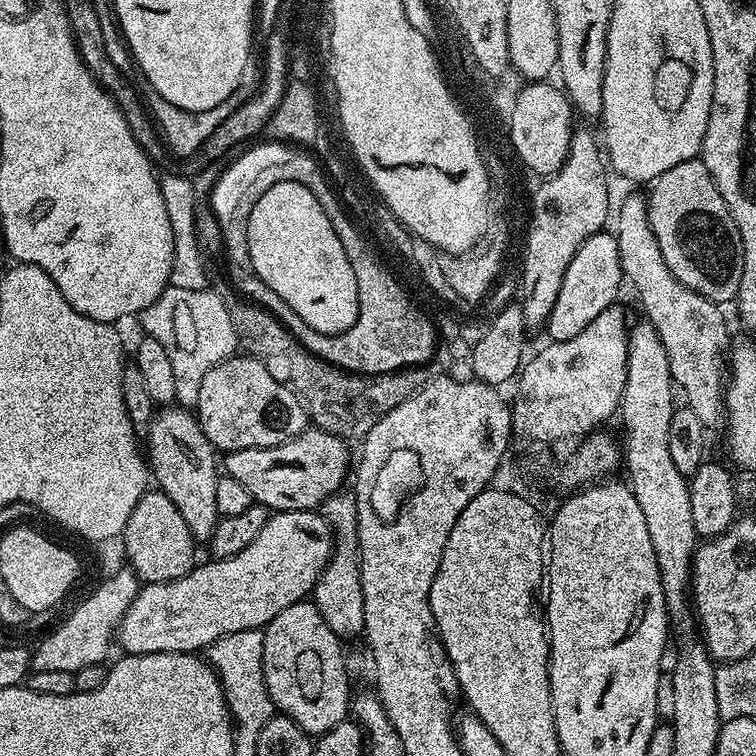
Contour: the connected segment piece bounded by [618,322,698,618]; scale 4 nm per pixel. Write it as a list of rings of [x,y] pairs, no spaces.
[[[647,322],[633,323],[628,333],[628,365],[626,366],[626,384],[622,390],[618,420],[624,423],[624,444],[622,440],[622,468],[628,471],[626,483],[631,488],[634,498],[638,498],[638,506],[642,514],[646,514],[646,527],[650,529],[650,542],[654,545],[654,554],[658,562],[658,570],[662,578],[664,601],[668,607],[669,617],[689,615],[690,581],[692,579],[692,557],[698,547],[698,537],[694,530],[694,517],[690,514],[689,477],[675,468],[670,459],[668,448],[668,427],[674,401],[672,401],[674,385],[670,374],[670,362],[666,358],[666,350],[654,330]]]

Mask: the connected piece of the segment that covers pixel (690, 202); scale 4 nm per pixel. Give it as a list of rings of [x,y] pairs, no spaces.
[[[703,159],[678,162],[678,166],[670,166],[657,180],[651,181],[648,202],[650,230],[654,230],[654,238],[658,238],[658,250],[662,250],[662,258],[666,258],[666,266],[670,266],[670,274],[682,282],[690,290],[702,294],[721,306],[735,301],[740,294],[742,270],[744,269],[744,247],[738,234],[738,226],[734,226],[734,218],[730,218],[730,210],[718,194],[718,186],[706,170]]]

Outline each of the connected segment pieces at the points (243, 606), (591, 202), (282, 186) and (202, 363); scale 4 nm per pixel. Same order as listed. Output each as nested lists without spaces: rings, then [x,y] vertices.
[[[319,511],[272,512],[268,517],[266,526],[262,526],[262,531],[258,533],[258,538],[254,538],[254,542],[250,542],[250,546],[246,546],[246,550],[242,550],[239,554],[234,554],[234,558],[226,558],[225,560],[212,558],[209,559],[209,564],[204,564],[204,562],[197,563],[196,567],[190,570],[190,574],[186,574],[177,580],[158,582],[157,584],[144,584],[137,591],[136,597],[130,602],[130,606],[122,618],[118,629],[118,644],[124,647],[123,651],[125,653],[134,656],[158,654],[159,652],[190,652],[196,654],[201,650],[207,649],[208,645],[226,634],[234,634],[238,630],[250,630],[251,628],[263,629],[275,616],[282,614],[282,610],[286,610],[286,606],[294,606],[298,601],[305,599],[311,593],[312,587],[316,585],[322,570],[326,566],[326,562],[332,557],[333,539],[332,527],[324,521]]]
[[[577,127],[573,131],[572,137],[570,138],[570,150],[566,154],[566,162],[556,171],[552,176],[541,179],[540,185],[536,188],[536,193],[532,196],[532,221],[528,224],[528,241],[524,244],[524,256],[522,252],[522,264],[524,260],[524,297],[518,300],[520,309],[522,310],[522,318],[524,319],[525,329],[532,330],[532,328],[543,329],[547,325],[548,319],[550,318],[550,310],[554,310],[554,302],[558,302],[558,290],[562,290],[562,278],[566,278],[566,266],[570,266],[570,258],[574,258],[574,254],[578,250],[578,246],[582,246],[582,242],[586,242],[586,238],[590,238],[595,232],[605,231],[607,222],[610,220],[610,208],[608,212],[608,176],[609,173],[606,171],[606,160],[602,155],[602,148],[599,144],[597,135],[595,136],[587,132],[586,129]]]
[[[278,182],[254,202],[254,210],[250,210],[248,219],[248,263],[254,266],[256,277],[262,278],[290,310],[310,330],[327,336],[337,336],[358,318],[358,282],[354,282],[354,270],[350,270],[350,258],[346,258],[346,250],[342,242],[338,242],[338,234],[334,226],[330,226],[330,218],[326,218],[326,210],[322,202],[306,186],[298,182]]]
[[[169,286],[142,313],[142,320],[143,331],[162,342],[166,358],[170,358],[170,366],[174,370],[176,400],[189,410],[195,409],[198,393],[202,390],[202,378],[206,378],[214,366],[227,360],[238,348],[234,322],[230,322],[230,314],[227,313],[222,297],[208,288],[182,290]]]

